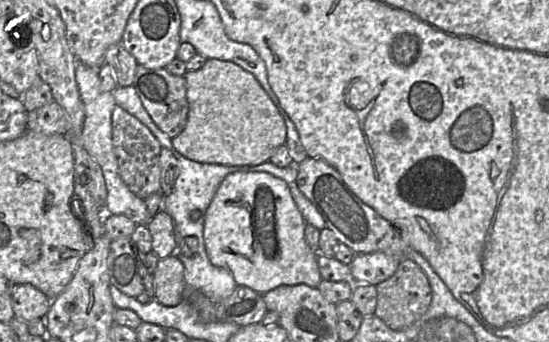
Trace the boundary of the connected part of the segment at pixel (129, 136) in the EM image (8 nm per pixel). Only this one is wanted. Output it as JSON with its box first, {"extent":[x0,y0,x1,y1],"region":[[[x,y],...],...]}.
{"extent":[112,104,162,199],"region":[[[117,104],[112,113],[112,144],[119,175],[131,192],[141,199],[161,192],[159,159],[162,146],[144,124]]]}

